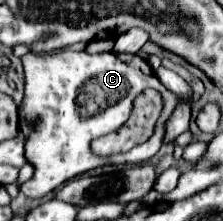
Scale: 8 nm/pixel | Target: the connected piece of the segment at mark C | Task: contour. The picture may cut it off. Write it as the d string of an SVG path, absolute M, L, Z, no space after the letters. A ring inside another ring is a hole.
M59 51L53 55L33 55L23 61L25 65L25 99L19 107L21 119L33 125L33 133L25 143L25 157L35 167L35 175L21 185L27 197L43 197L57 189L71 177L105 165L139 165L149 161L159 149L163 139L163 123L175 109L179 99L169 93L161 81L155 77L153 69L139 55L121 53L101 53L91 55L87 51ZM145 87L153 87L161 93L165 101L165 111L161 113L153 135L133 147L127 153L113 157L91 155L89 141L99 135L107 135L119 129L129 115L131 101Z

